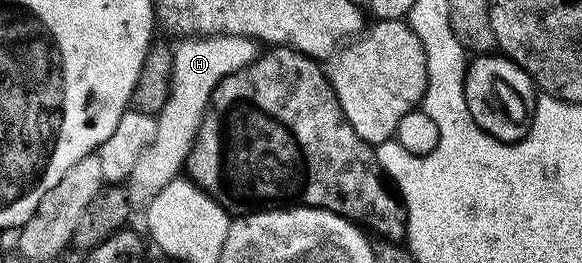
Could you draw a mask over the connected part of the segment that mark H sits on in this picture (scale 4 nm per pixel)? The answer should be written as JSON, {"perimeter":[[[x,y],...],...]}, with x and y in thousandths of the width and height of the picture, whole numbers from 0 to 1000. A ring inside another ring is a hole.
{"perimeter":[[[418,133],[321,141],[309,163],[314,167],[299,183],[294,335],[290,369],[266,456],[266,517],[235,597],[229,650],[215,684],[218,741],[232,779],[253,776],[290,688],[309,677],[332,567],[332,536],[340,521],[363,357],[381,300],[442,221],[440,152],[423,148]]]}

